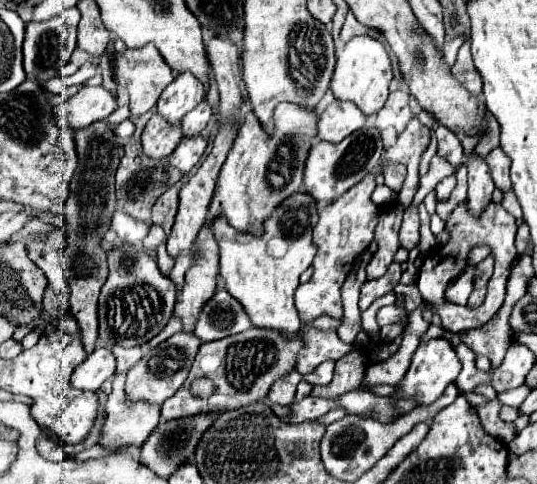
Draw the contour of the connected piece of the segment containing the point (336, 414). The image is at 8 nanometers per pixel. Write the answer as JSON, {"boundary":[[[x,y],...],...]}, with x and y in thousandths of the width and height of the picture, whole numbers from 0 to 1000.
{"boundary":[[[628,841],[626,845],[618,845],[618,849],[613,849],[609,855],[596,862],[592,872],[609,880],[624,870],[637,866],[646,855],[646,849],[639,841]]]}

